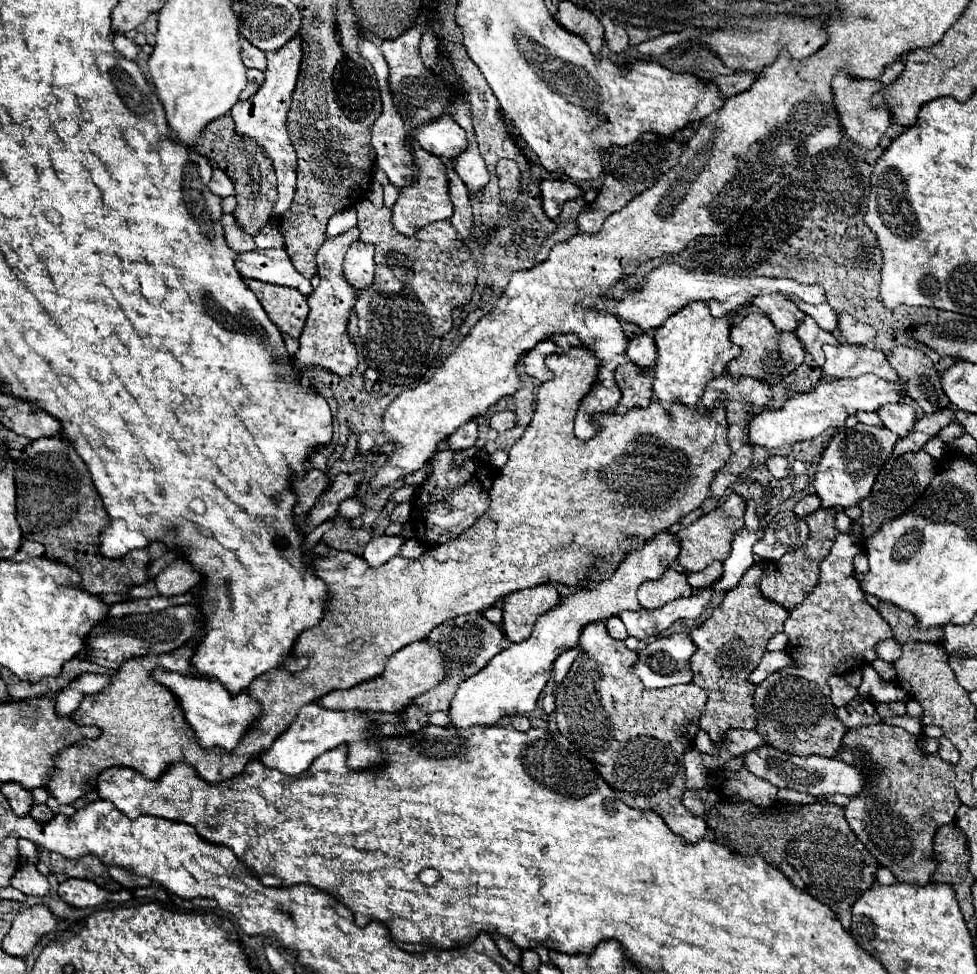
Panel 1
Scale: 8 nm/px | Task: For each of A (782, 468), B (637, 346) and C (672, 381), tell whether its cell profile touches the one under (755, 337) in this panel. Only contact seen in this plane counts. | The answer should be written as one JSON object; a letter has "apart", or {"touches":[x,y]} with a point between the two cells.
{"A":"apart","B":"apart","C":{"touches":[735,346]}}

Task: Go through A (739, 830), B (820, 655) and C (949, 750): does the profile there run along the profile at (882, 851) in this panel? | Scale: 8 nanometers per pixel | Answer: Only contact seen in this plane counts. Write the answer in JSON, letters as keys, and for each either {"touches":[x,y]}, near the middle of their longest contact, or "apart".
{"A":{"touches":[860,839]},"B":{"touches":[842,736]},"C":{"touches":[945,759]}}

